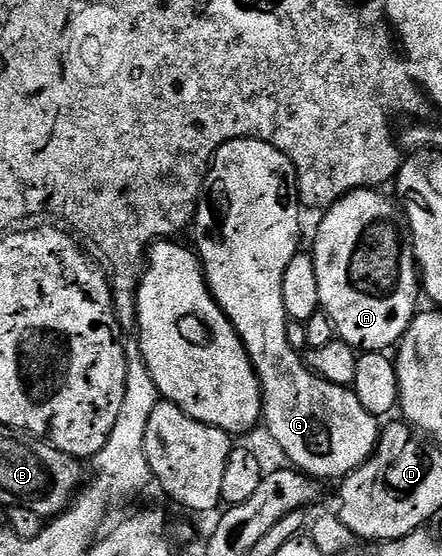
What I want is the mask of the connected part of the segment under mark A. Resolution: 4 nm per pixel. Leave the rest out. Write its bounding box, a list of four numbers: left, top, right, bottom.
[310,188,422,353]

